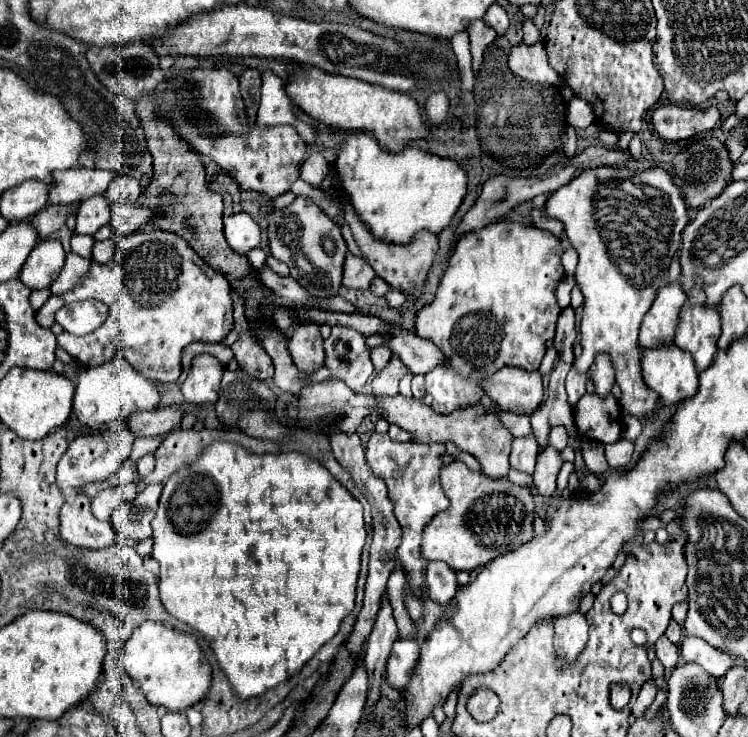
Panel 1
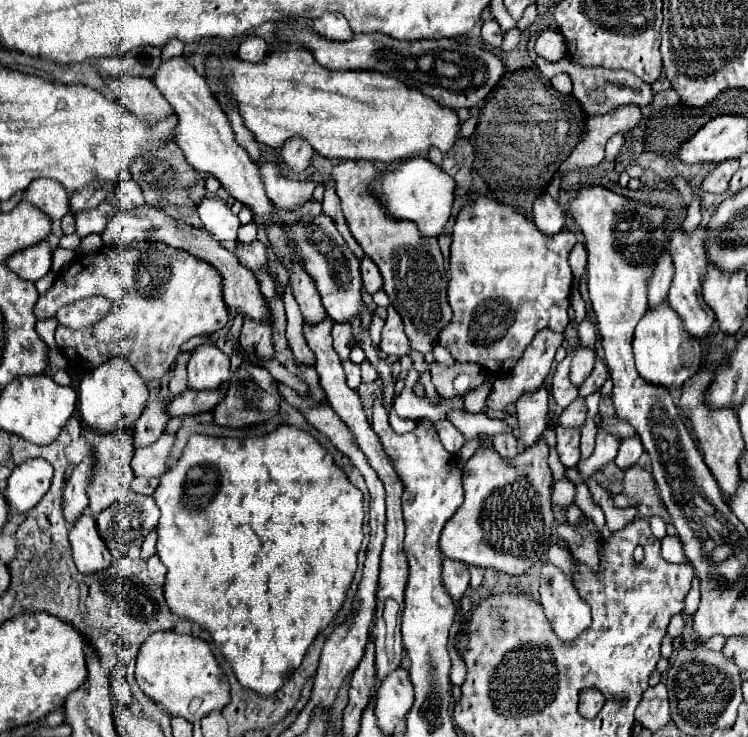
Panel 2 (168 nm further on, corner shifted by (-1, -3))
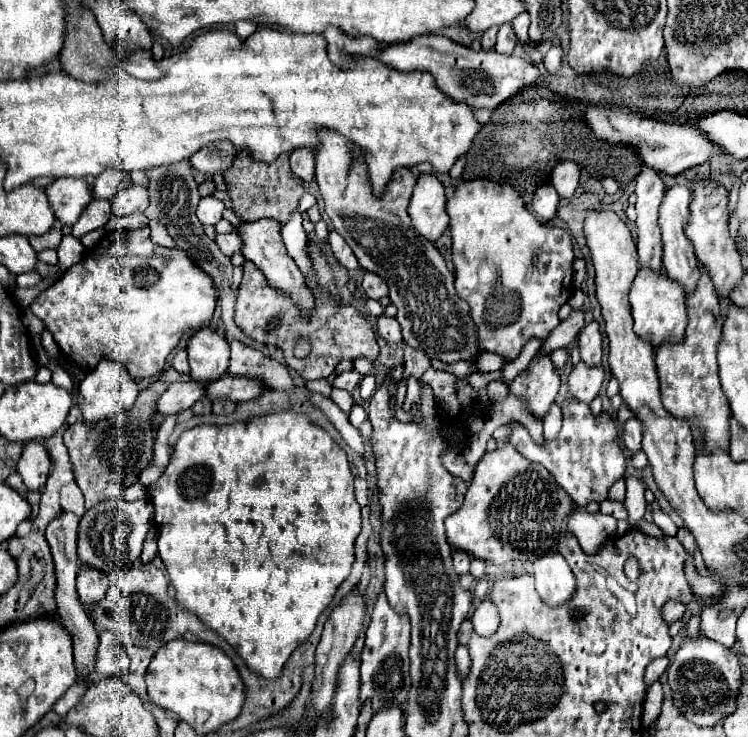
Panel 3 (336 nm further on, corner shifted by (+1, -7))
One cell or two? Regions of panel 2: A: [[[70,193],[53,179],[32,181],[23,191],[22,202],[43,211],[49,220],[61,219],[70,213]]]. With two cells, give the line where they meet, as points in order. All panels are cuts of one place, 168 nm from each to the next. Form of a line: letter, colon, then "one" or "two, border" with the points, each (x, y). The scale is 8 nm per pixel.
A: one

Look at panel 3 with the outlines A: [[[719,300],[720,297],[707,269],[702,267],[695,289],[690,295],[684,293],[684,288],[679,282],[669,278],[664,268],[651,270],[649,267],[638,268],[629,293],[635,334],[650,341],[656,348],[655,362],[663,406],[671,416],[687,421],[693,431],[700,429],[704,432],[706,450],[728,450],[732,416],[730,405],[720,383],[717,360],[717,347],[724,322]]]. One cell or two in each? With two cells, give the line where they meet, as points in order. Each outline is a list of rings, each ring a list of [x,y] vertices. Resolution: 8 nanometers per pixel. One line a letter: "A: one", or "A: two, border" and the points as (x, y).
A: two, border (687, 295), (684, 301), (687, 321), (683, 335), (676, 341), (665, 340), (656, 348)

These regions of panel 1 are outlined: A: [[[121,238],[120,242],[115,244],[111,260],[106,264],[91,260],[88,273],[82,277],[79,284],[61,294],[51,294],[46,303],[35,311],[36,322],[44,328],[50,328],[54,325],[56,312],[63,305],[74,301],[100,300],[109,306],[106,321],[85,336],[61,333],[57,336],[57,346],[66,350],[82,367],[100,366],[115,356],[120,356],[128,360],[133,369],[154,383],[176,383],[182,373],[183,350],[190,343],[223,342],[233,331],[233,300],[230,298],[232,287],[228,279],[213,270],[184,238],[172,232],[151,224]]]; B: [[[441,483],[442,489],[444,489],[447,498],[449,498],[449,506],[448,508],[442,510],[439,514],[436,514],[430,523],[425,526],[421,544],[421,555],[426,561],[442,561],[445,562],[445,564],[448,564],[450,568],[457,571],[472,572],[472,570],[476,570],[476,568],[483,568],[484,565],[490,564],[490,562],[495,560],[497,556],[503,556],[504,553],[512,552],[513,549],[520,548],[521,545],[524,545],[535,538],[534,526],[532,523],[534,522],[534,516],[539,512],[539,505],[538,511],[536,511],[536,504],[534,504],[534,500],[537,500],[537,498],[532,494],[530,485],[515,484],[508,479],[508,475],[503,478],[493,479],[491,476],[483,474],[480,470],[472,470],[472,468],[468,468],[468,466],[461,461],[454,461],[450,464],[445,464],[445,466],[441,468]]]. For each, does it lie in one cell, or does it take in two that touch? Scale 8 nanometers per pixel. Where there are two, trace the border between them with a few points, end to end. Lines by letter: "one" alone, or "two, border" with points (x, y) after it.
A: one
B: one

